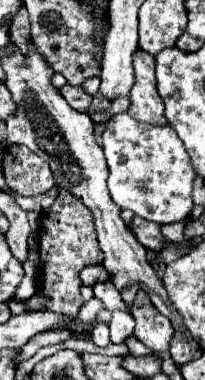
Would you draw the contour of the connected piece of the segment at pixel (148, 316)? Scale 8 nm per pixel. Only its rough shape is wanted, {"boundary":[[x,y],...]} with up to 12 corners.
{"boundary":[[140,289],[132,303],[134,337],[168,351],[174,329]]}

